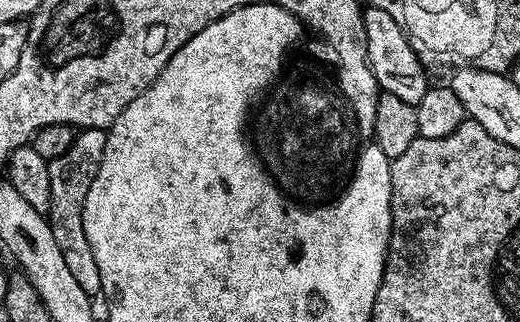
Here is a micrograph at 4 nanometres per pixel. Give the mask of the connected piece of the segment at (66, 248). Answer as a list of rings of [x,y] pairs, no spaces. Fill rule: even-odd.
[[[86,127],[77,134],[76,140],[62,153],[62,157],[54,157],[48,160],[50,169],[50,201],[52,202],[46,212],[46,218],[50,225],[50,233],[54,233],[54,241],[58,244],[58,249],[62,253],[62,258],[66,260],[66,265],[70,269],[70,274],[74,281],[78,281],[81,289],[86,289],[86,293],[93,297],[101,294],[100,286],[102,277],[98,277],[98,261],[94,261],[94,249],[90,249],[90,241],[86,241],[86,229],[82,225],[82,209],[86,201],[86,193],[90,193],[90,181],[98,173],[98,165],[102,165],[102,153],[106,149],[107,130],[99,127]]]

